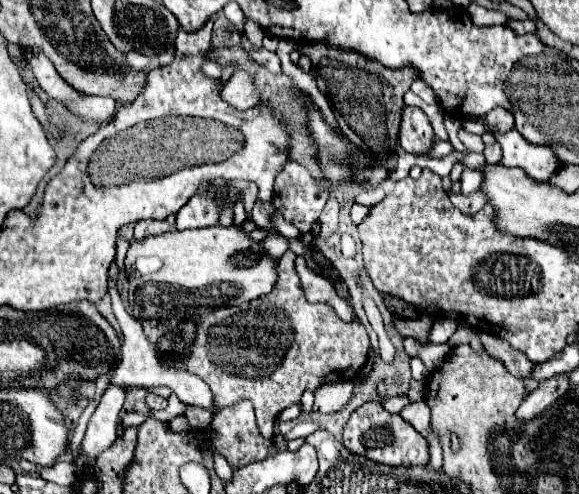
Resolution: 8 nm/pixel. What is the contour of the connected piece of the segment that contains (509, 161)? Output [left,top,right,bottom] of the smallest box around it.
[494,129,560,183]

